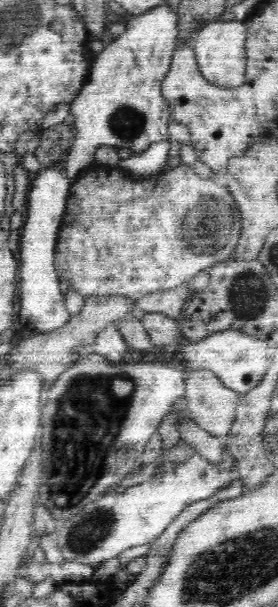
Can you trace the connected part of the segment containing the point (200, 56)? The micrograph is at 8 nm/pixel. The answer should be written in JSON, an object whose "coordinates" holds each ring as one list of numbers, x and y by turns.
{"coordinates":[[214,20,196,32,192,49,200,75,217,87,238,88,244,85,247,73,247,28,243,21]]}

